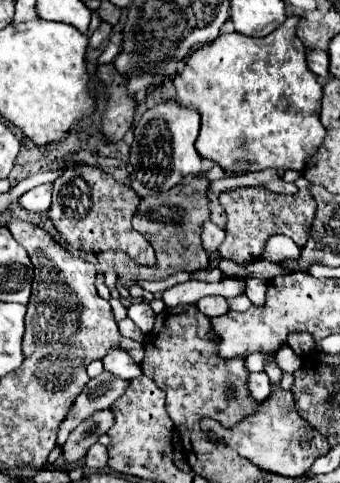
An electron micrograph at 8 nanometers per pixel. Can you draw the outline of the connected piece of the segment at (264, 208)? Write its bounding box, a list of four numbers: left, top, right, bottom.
[218,187,316,263]

